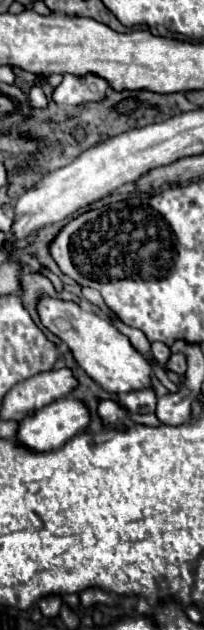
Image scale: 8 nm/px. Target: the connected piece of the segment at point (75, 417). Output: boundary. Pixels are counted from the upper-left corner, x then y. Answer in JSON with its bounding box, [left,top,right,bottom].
[17,398,91,452]

